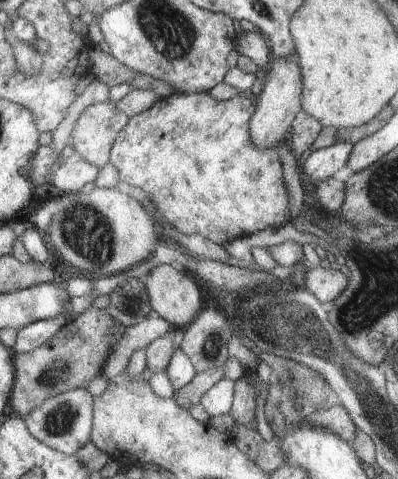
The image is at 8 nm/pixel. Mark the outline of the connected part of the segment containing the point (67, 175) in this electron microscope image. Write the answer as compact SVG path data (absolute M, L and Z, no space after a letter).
M73 157L64 166L56 166L52 184L58 187L61 194L78 193L88 182L96 180L99 168L88 161Z

